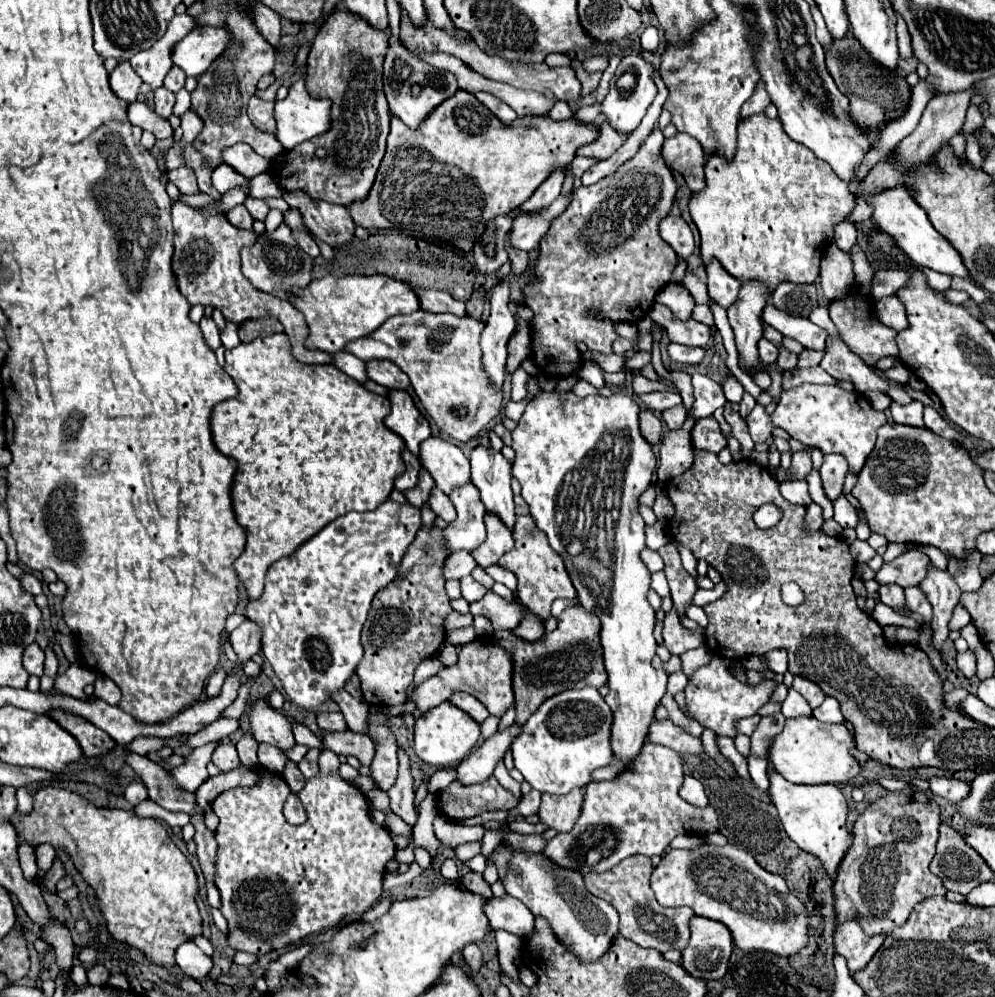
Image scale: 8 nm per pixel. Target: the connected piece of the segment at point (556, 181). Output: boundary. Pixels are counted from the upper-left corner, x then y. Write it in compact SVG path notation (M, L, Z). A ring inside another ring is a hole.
M562 171L552 173L552 175L534 191L534 195L532 195L526 203L522 203L520 207L516 207L516 209L510 211L508 215L514 219L514 217L518 217L520 213L534 213L534 211L540 211L540 209L550 207L552 201L560 195L562 183L564 183L564 173L562 173Z

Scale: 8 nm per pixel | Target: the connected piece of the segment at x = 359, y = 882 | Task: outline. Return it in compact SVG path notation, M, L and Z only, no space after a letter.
M324 749L324 751L320 753L320 775L308 779L308 781L306 781L306 787L298 793L298 797L300 797L300 801L302 801L302 805L304 805L304 809L306 809L306 815L308 815L306 823L300 825L300 827L290 825L290 823L286 821L286 817L282 815L282 805L286 803L286 799L288 799L288 795L290 795L288 783L286 783L278 773L266 771L266 769L262 769L262 781L260 781L258 785L248 787L248 789L242 789L242 787L228 789L228 791L220 793L220 795L214 799L212 809L214 809L214 813L216 813L218 819L220 819L218 829L216 829L216 833L214 833L216 843L218 843L218 849L216 849L216 863L214 863L214 867L216 867L214 885L216 885L218 891L220 891L220 899L222 899L220 911L222 911L222 915L226 917L226 923L228 923L228 929L230 929L228 935L226 935L226 939L228 939L228 945L230 945L232 949L236 949L236 951L246 951L246 953L252 953L252 955L258 955L258 957L270 955L270 953L274 953L274 951L280 951L280 949L286 949L286 947L298 943L300 939L304 939L304 937L308 937L308 935L312 935L312 933L318 935L322 929L336 927L336 925L340 925L340 923L346 921L346 919L354 919L356 915L366 913L366 911L374 905L374 901L380 899L380 893L382 893L382 879L384 879L384 873L386 873L386 863L394 857L396 847L394 847L394 843L392 843L392 837L390 837L388 829L384 829L384 827L380 827L380 825L376 825L376 823L372 821L368 803L366 803L362 791L360 791L358 787L354 787L352 783L344 781L344 779L338 775L338 765L340 765L340 763L338 763L338 755L336 755L336 753L332 753L332 751L328 751L328 749Z

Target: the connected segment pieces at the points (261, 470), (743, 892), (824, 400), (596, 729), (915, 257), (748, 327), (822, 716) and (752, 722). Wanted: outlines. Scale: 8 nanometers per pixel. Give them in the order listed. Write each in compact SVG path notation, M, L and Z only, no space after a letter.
M284 333L258 337L250 343L240 343L238 347L226 351L224 371L234 379L234 383L238 387L238 395L234 399L228 399L228 401L214 407L212 419L210 419L210 431L212 431L212 441L214 441L216 449L226 457L236 459L236 463L238 463L236 473L234 473L234 481L232 481L232 489L230 489L230 497L232 497L232 509L234 509L236 521L246 531L248 541L246 541L244 553L236 559L234 569L236 569L240 581L244 583L250 599L258 599L262 595L266 571L274 561L278 561L280 557L292 555L292 551L296 551L302 543L312 539L320 529L324 529L336 517L340 517L348 511L372 511L388 499L390 491L394 489L396 475L400 471L404 471L404 463L400 459L400 451L404 449L404 441L384 425L384 417L390 413L390 401L386 397L366 391L358 381L354 381L352 377L348 377L346 373L336 369L334 365L304 365L304 363L298 363L296 359L292 359L292 353L290 353L290 347L288 347L288 337Z
M702 843L690 851L672 849L654 867L652 891L664 907L688 905L694 915L724 923L742 951L768 951L788 959L808 941L808 913L788 891L786 881L764 871L750 853L736 845Z
M800 385L780 395L778 407L772 415L766 411L750 411L746 417L748 431L754 443L764 443L774 427L784 429L792 439L816 447L822 453L840 453L848 461L852 473L860 473L866 457L876 443L876 429L886 423L886 415L876 411L862 393L844 391L836 385Z
M594 687L568 689L552 699L546 699L536 715L532 715L522 733L512 743L514 767L524 775L532 789L550 795L564 795L574 787L586 787L590 773L610 765L610 725L612 711Z
M898 185L898 187L894 187L894 191L884 191L876 197L872 197L870 203L874 205L872 219L876 221L876 225L884 233L888 233L896 239L898 247L914 261L914 265L928 267L928 269L938 271L938 273L946 273L946 275L954 275L954 277L962 277L962 279L972 281L968 269L962 263L960 253L932 227L926 211L912 199L912 195L908 193L906 187Z
M748 281L742 283L738 301L728 309L728 323L734 331L734 341L738 347L738 365L750 375L760 371L758 341L762 339L762 309L768 299L768 291L762 283Z
M826 697L824 703L812 711L812 715L822 723L830 723L830 725L844 723L844 717L840 713L840 703L834 697Z
M752 715L752 717L746 717L742 721L736 723L736 733L744 733L744 735L752 735L752 731L756 729L760 717L758 715Z

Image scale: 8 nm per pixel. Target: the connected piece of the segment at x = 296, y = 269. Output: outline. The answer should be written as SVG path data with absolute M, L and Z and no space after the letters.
M280 223L274 233L260 233L256 243L242 247L242 273L260 291L272 293L280 299L288 299L292 287L306 287L312 281L312 257L300 251L290 227Z

